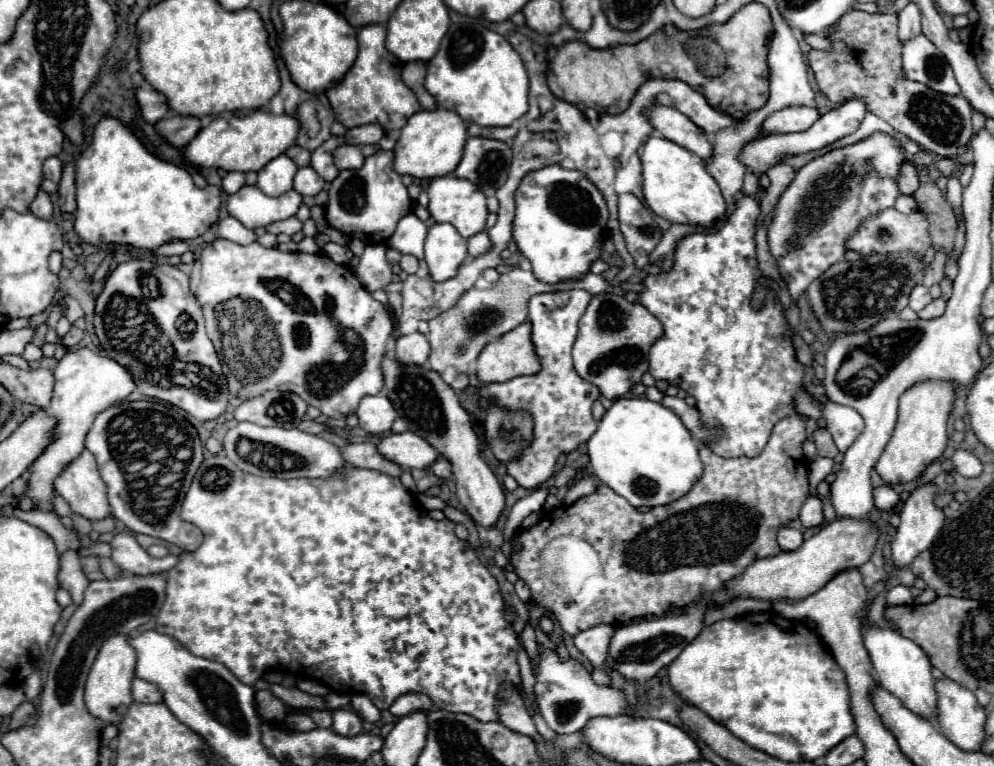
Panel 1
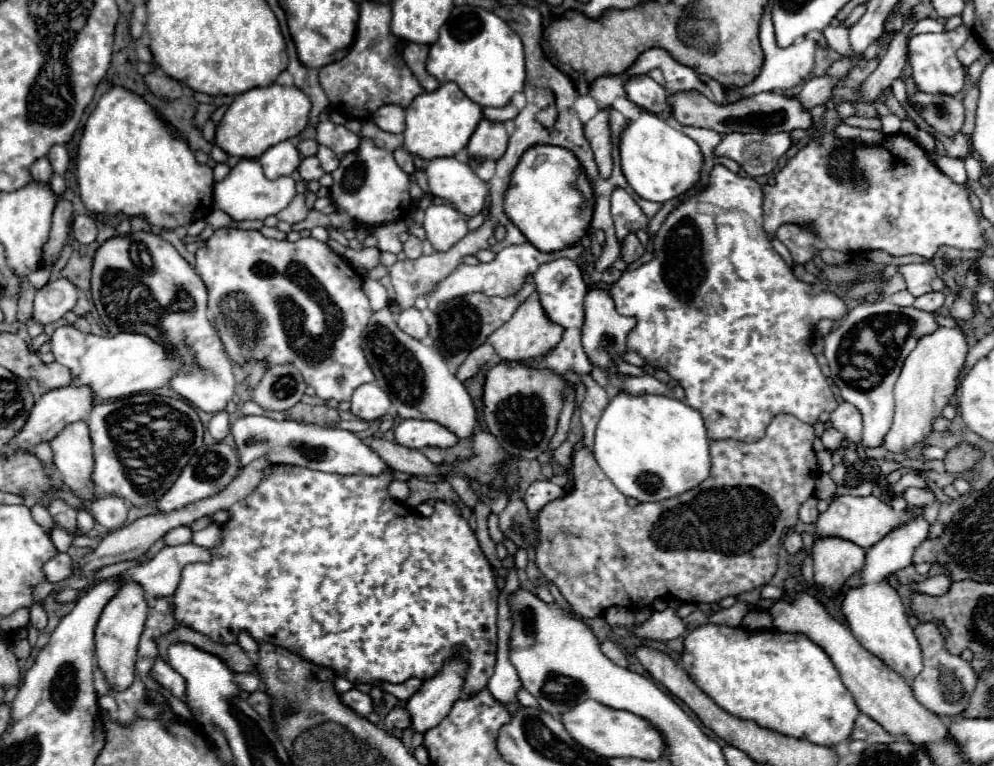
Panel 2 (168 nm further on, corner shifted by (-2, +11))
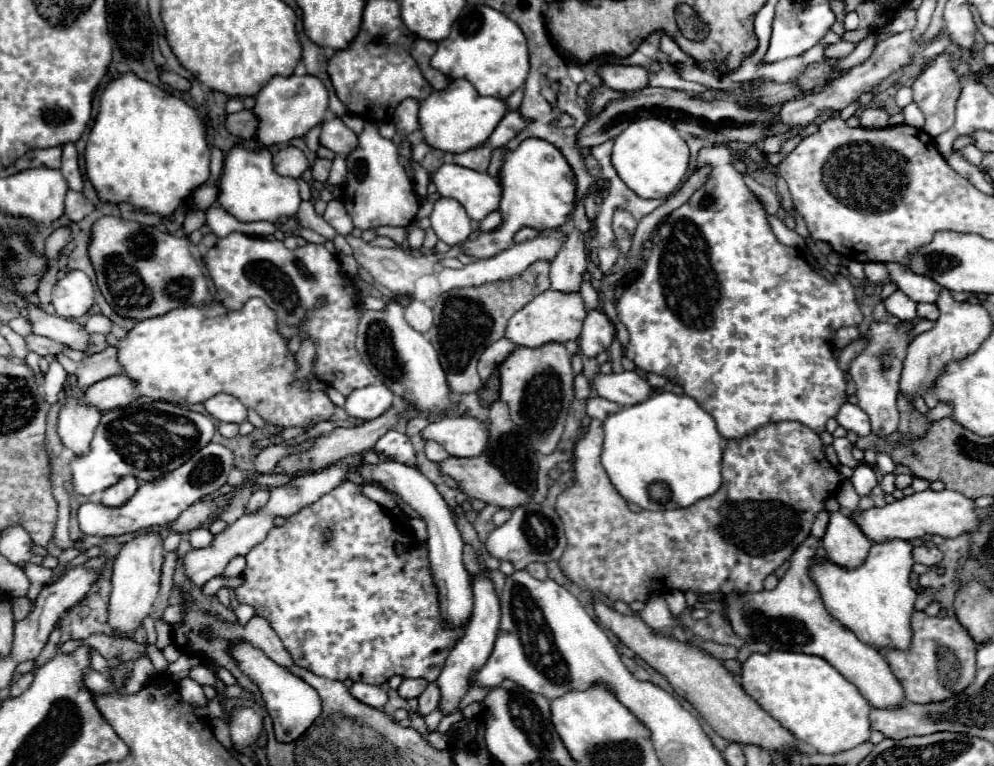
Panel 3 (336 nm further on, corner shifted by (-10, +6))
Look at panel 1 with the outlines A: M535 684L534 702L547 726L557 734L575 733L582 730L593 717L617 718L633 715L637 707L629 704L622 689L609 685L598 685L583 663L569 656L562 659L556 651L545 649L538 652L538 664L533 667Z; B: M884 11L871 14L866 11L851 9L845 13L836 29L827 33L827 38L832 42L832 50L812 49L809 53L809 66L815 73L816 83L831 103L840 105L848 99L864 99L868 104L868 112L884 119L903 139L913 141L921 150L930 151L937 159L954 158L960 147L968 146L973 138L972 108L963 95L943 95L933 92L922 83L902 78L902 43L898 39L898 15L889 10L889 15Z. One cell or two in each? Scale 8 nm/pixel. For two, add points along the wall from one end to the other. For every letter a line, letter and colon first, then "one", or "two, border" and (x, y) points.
A: one
B: one

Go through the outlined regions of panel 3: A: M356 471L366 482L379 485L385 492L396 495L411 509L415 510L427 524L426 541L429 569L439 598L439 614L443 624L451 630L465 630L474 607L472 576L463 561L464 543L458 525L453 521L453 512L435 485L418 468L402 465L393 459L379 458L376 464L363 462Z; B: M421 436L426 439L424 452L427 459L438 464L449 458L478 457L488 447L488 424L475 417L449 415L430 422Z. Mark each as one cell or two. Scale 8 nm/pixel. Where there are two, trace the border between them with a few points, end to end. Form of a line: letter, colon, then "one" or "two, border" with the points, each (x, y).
A: one
B: two, border (426, 440), (435, 440), (449, 455)

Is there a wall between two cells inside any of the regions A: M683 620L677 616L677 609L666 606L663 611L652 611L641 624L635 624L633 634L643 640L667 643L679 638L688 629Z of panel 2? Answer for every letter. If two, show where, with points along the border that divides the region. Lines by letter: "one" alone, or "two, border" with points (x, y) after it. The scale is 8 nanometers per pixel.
A: one

